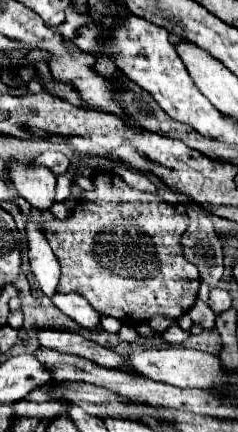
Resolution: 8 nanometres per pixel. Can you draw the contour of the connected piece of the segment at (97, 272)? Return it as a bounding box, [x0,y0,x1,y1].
[47,172,200,326]

